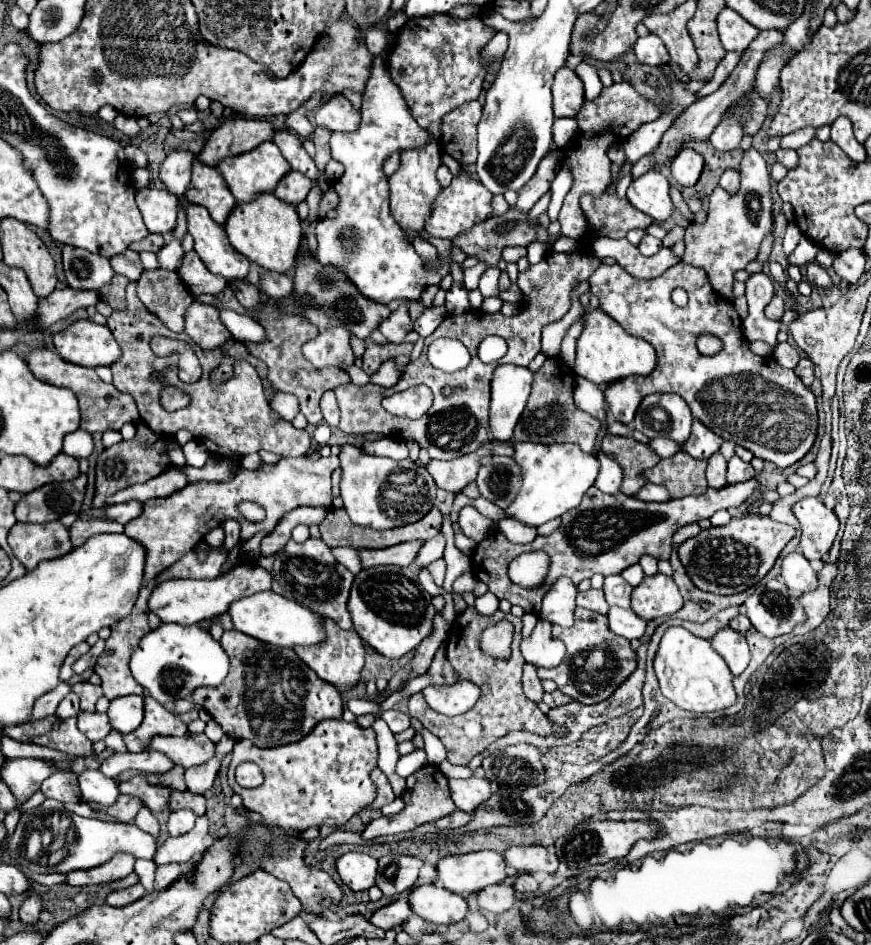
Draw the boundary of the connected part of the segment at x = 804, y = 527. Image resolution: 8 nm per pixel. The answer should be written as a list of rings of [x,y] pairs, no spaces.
[[[805,497],[793,507],[795,517],[801,523],[801,545],[799,551],[809,559],[823,559],[831,549],[835,535],[839,531],[837,515],[823,505],[817,497]]]

